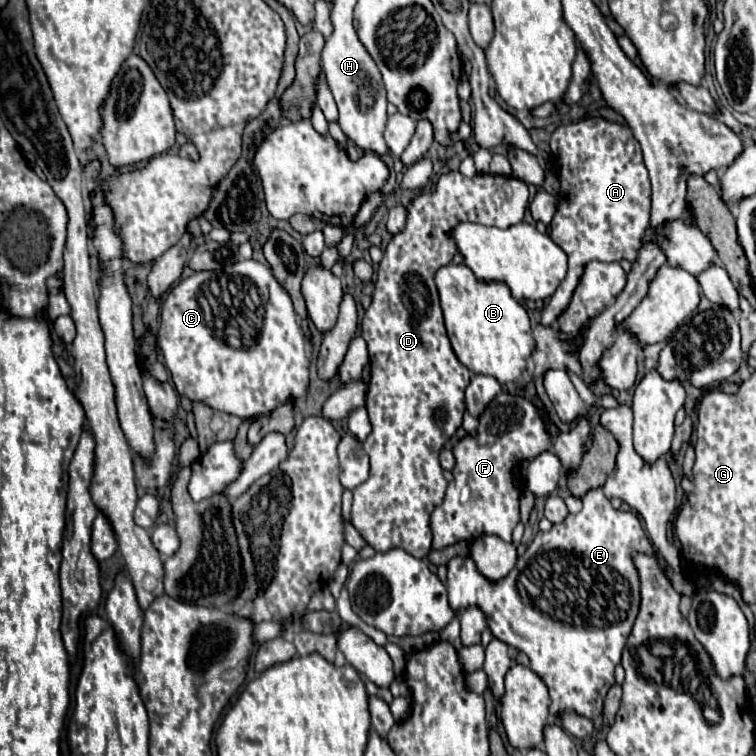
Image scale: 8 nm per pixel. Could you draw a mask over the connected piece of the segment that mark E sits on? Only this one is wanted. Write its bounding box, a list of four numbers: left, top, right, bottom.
[448,489,654,721]

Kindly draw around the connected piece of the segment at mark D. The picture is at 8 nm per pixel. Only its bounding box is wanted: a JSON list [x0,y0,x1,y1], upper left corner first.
[352,171,528,559]

